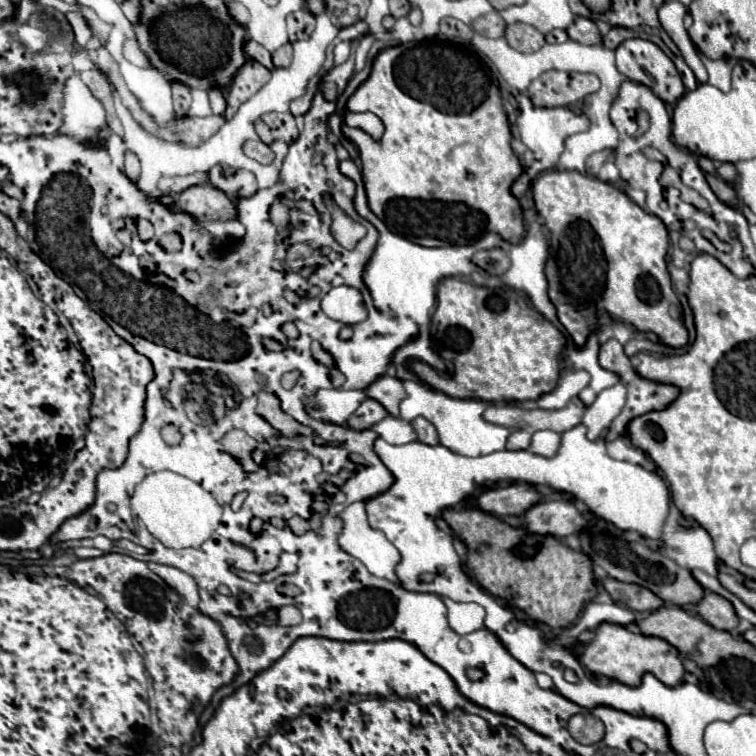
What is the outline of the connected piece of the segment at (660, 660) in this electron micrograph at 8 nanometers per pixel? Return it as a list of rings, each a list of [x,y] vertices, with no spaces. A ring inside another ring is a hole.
[[[599,624],[595,630],[595,638],[585,646],[585,650],[579,654],[579,662],[593,674],[601,674],[613,680],[619,680],[627,686],[639,684],[643,672],[651,672],[667,686],[677,686],[683,682],[683,662],[679,660],[677,650],[667,644],[661,638],[655,636],[643,636],[633,634],[625,626],[619,624]]]

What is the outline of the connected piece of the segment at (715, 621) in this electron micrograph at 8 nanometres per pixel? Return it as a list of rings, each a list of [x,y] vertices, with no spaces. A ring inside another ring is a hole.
[[[707,592],[697,604],[695,604],[695,612],[701,620],[705,620],[707,624],[711,624],[717,630],[733,630],[739,624],[739,618],[731,606],[731,602],[727,602],[725,598]]]

